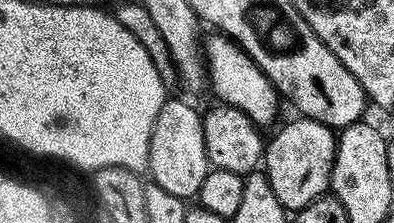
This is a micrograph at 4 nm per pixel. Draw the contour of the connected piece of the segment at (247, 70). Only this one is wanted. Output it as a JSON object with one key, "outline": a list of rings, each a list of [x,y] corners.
{"outline":[[[212,32],[203,39],[203,58],[207,67],[207,85],[217,94],[219,101],[226,106],[241,110],[254,125],[267,128],[276,118],[282,107],[282,99],[272,87],[272,81],[261,72],[240,45],[225,34]]]}

